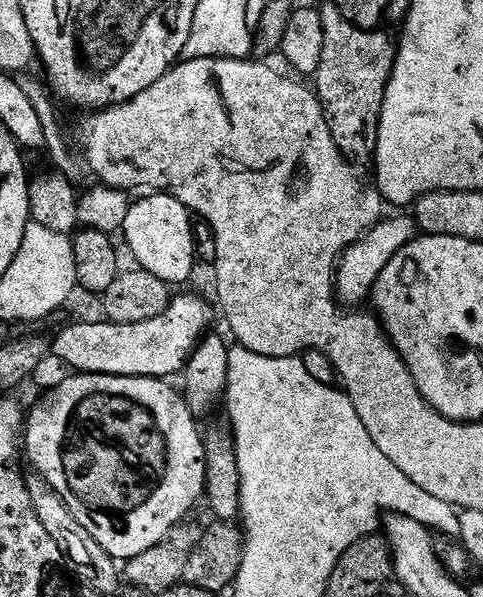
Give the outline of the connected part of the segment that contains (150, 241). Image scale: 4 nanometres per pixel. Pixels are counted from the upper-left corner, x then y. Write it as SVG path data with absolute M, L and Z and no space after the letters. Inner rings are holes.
M147 194L144 200L139 200L130 205L127 217L121 229L121 236L127 239L127 248L135 255L135 260L140 269L157 278L161 278L166 284L178 286L183 284L191 276L191 271L197 265L195 255L195 235L191 229L192 213L173 195L170 194Z

